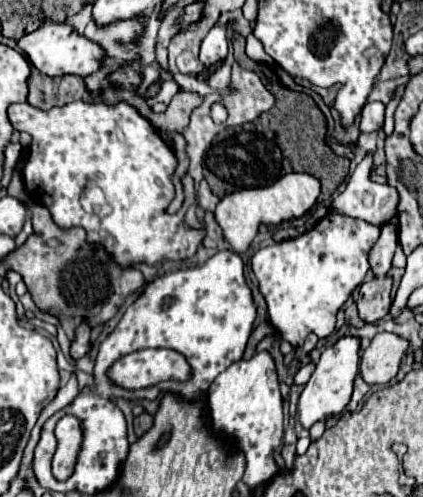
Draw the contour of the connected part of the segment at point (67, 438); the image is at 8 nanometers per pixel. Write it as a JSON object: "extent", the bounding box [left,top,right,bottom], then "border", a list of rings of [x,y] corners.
{"extent":[52,416,82,480],"border":[[[64,416],[56,424],[56,440],[58,440],[58,448],[52,460],[52,472],[56,480],[66,480],[72,474],[80,450],[80,442],[82,442],[80,424],[74,416]]]}

